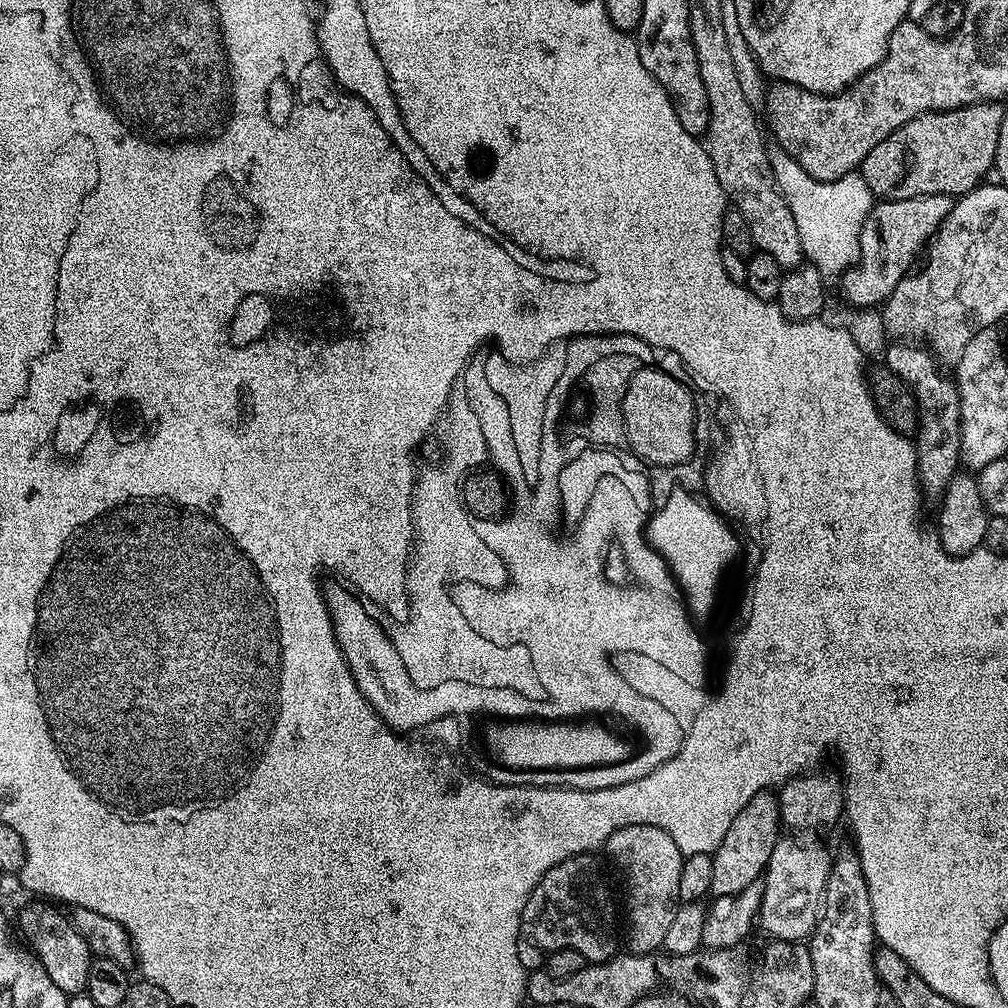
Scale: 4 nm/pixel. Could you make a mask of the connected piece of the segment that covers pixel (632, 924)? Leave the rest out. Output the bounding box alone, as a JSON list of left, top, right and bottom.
[606,826,684,956]

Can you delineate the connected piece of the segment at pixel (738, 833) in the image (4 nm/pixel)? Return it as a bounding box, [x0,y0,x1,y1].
[711,791,782,896]

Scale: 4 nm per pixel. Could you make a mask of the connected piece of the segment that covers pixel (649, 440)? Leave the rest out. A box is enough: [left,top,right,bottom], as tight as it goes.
[626,372,692,466]

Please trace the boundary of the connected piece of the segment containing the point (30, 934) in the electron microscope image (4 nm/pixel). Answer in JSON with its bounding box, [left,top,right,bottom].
[20,902,94,994]

